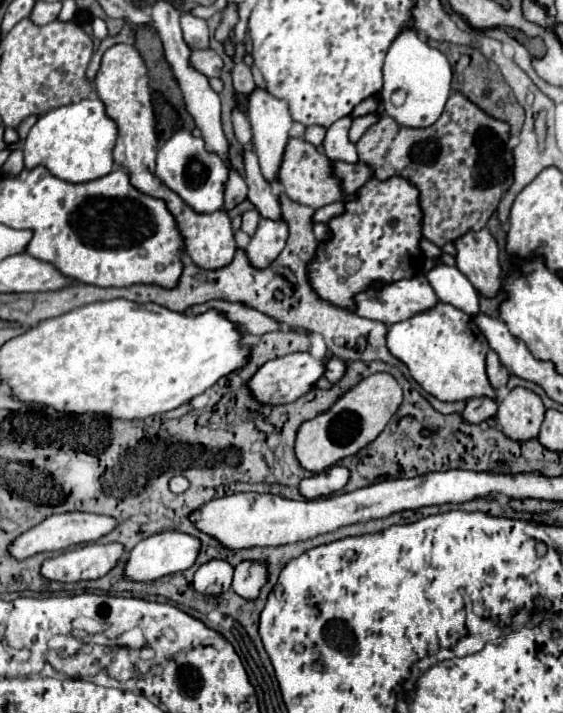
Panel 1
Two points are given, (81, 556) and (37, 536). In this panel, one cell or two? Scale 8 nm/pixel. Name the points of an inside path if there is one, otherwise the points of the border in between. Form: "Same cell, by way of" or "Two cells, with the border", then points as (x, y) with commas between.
Two cells, with the border (56, 554), (61, 553), (63, 550), (69, 550), (69, 548), (73, 548), (75, 546), (81, 546), (81, 544), (102, 541)

